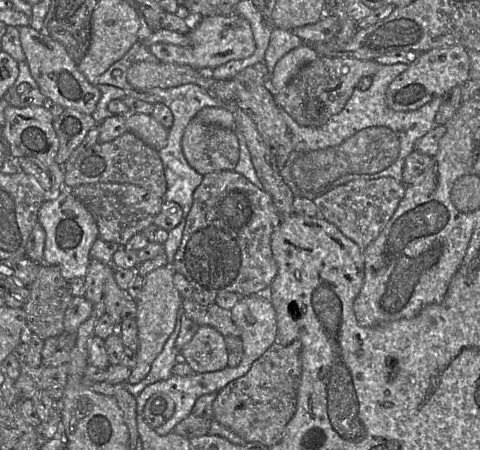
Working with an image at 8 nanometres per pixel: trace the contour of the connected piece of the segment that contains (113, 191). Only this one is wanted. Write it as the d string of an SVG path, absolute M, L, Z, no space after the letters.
M91 183L69 190L93 216L98 228L98 238L119 245L126 245L135 234L151 225L164 202L163 197L133 184Z

